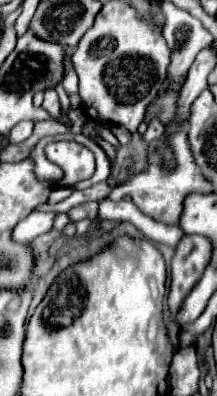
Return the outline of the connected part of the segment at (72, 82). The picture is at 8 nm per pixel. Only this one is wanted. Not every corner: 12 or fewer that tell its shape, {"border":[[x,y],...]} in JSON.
{"border":[[66,59],[64,85],[66,93],[78,89],[78,77],[70,59]]}

